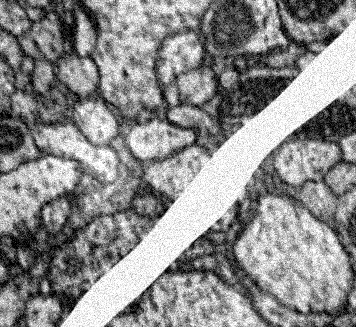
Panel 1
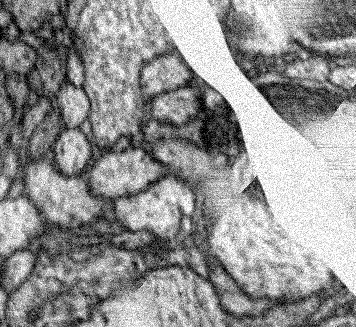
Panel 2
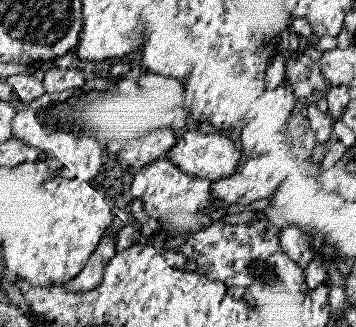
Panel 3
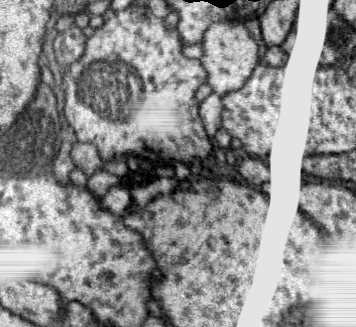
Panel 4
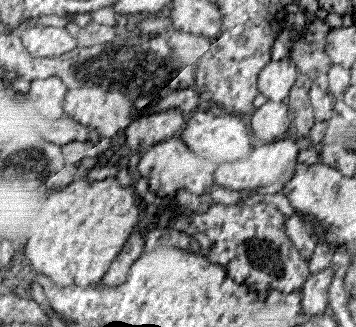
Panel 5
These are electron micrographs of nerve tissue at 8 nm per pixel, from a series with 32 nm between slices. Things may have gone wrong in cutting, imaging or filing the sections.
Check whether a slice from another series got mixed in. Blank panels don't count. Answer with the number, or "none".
4

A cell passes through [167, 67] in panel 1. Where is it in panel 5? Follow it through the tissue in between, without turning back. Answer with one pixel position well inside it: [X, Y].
[194, 14]

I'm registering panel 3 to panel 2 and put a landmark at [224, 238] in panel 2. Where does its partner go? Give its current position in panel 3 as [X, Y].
[98, 214]

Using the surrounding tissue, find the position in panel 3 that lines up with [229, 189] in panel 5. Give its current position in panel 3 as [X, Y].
[223, 207]

